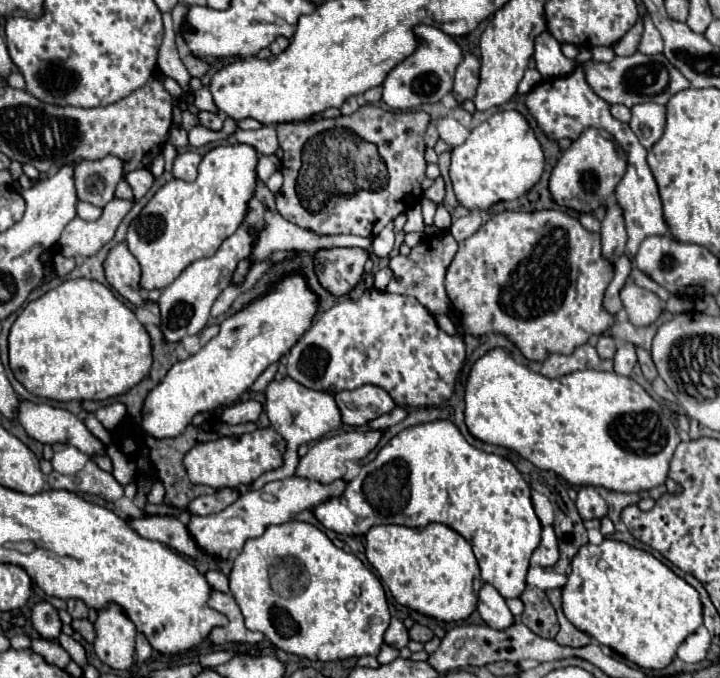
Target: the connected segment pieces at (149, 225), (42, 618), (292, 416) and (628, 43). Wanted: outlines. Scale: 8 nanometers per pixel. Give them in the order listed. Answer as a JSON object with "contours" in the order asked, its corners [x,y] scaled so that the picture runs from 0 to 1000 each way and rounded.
{"contours":[[[[342,212],[303,215],[292,221],[269,268],[236,265],[197,307],[194,319],[178,333],[178,366],[197,395],[197,428],[225,428],[275,381],[297,378],[306,360],[336,330],[344,295],[356,277],[358,224]]],[[[56,888],[56,891],[47,894],[44,923],[64,944],[78,944],[83,938],[83,929],[86,929],[86,917],[81,912],[81,903],[67,888]]],[[[397,555],[392,560],[378,560],[367,578],[369,578],[369,611],[372,611],[375,628],[397,649],[397,667],[394,667],[394,684],[386,693],[364,699],[350,714],[350,723],[361,723],[367,714],[372,714],[378,708],[403,705],[408,699],[414,681],[417,681],[414,661],[419,655],[433,652],[433,649],[444,649],[450,640],[456,640],[458,634],[464,634],[475,625],[472,622],[472,605],[469,605],[464,584],[458,578],[431,575],[431,572],[408,563],[403,555]]],[[[886,29],[886,32],[869,47],[869,53],[867,53],[858,65],[853,65],[853,77],[856,77],[858,83],[875,83],[875,80],[881,80],[881,77],[886,74],[889,53],[892,53],[892,29]]]]}

